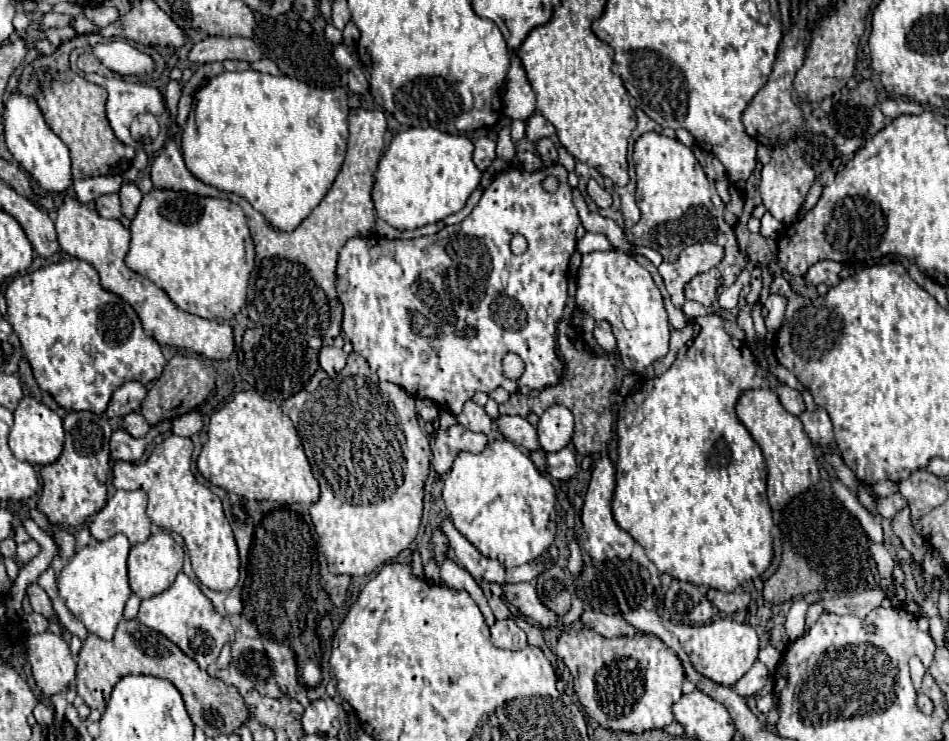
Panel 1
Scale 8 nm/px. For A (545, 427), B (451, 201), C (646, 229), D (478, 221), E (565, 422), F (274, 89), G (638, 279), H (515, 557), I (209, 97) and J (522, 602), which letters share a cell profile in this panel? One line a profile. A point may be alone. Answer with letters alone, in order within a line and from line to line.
A E
B
C
D
F I
G
H
J

